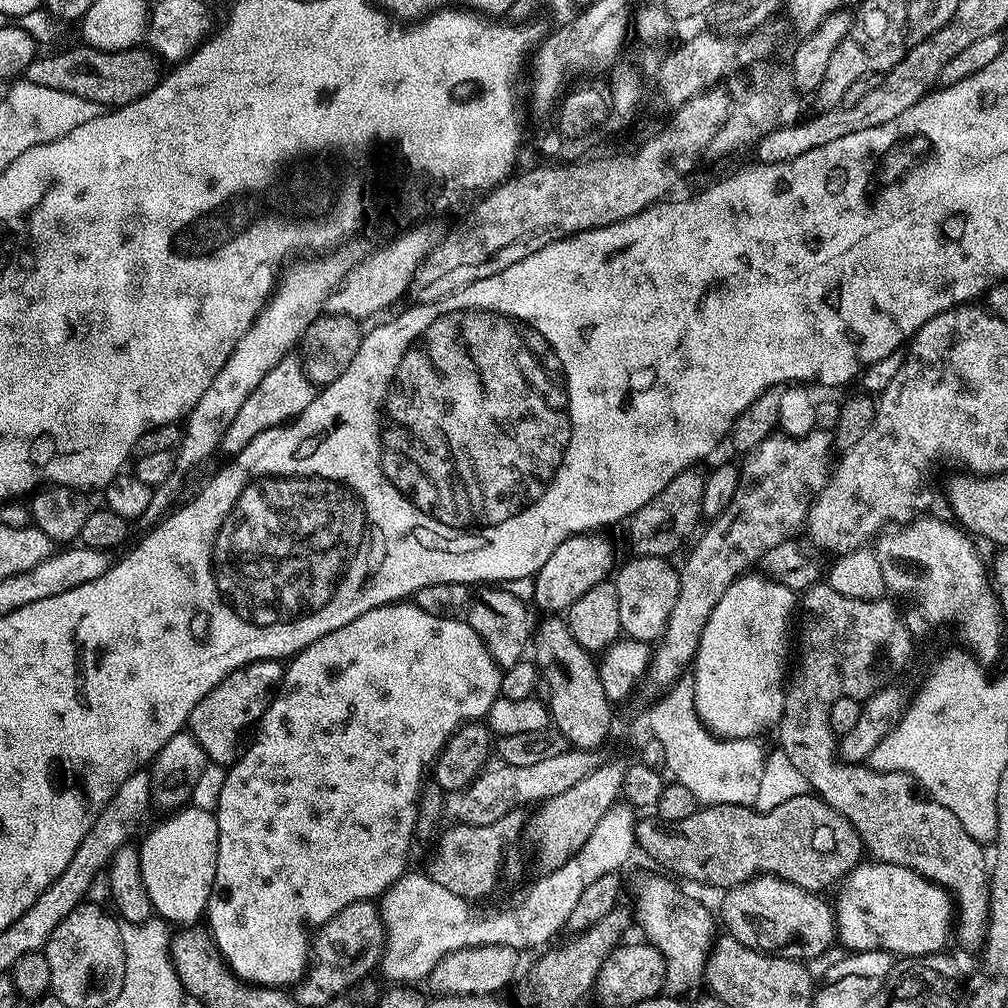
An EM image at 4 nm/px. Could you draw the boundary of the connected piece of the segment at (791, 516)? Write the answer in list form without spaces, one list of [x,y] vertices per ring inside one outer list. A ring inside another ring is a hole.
[[[813,430],[805,436],[788,436],[785,434],[773,434],[767,436],[753,452],[743,457],[744,464],[739,465],[740,481],[738,490],[726,506],[721,516],[715,517],[708,529],[695,537],[691,545],[692,553],[684,560],[684,568],[679,569],[680,589],[678,590],[678,602],[674,602],[674,610],[670,610],[667,627],[660,635],[655,645],[652,660],[648,664],[646,680],[659,690],[667,690],[680,681],[693,667],[696,659],[696,651],[700,645],[700,635],[722,594],[735,582],[745,575],[749,569],[748,564],[758,562],[766,554],[766,550],[774,550],[782,542],[793,539],[796,531],[805,527],[810,507],[810,494],[822,491],[828,485],[830,475],[830,463],[828,455],[834,452],[834,436],[831,431]]]

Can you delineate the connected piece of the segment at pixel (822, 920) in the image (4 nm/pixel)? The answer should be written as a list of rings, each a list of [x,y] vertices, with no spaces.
[[[759,873],[729,889],[723,896],[725,898],[722,902],[722,920],[726,926],[725,931],[727,935],[732,936],[747,948],[769,953],[786,950],[784,948],[796,944],[799,952],[797,955],[809,958],[826,951],[835,941],[833,907],[829,903],[827,905],[821,895],[807,891],[773,873]]]

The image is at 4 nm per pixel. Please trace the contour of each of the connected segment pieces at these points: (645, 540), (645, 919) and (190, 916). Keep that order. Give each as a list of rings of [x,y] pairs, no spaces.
[[[691,467],[682,474],[673,475],[670,482],[666,482],[666,486],[660,489],[659,494],[653,500],[646,502],[638,511],[632,513],[627,524],[629,523],[628,532],[632,535],[633,549],[631,551],[635,555],[675,557],[675,552],[684,543],[687,545],[693,533],[701,527],[700,503],[702,502],[702,490],[706,476],[704,472],[696,471],[700,470]]]
[[[664,874],[659,875],[660,876],[644,876],[637,882],[636,901],[632,904],[633,910],[636,911],[634,924],[637,924],[637,926],[648,935],[645,936],[647,943],[653,944],[662,954],[662,958],[668,967],[671,995],[680,998],[685,995],[683,992],[688,992],[695,986],[696,979],[698,979],[699,976],[701,979],[701,977],[705,975],[708,958],[714,948],[714,936],[712,940],[712,916],[708,913],[707,906],[699,904],[694,897],[687,896],[687,894],[676,885],[679,883],[677,883],[675,879],[669,878]]]
[[[185,806],[179,812],[169,815],[158,825],[144,844],[139,845],[141,858],[141,876],[144,879],[145,890],[148,892],[155,915],[176,926],[188,926],[205,913],[208,899],[212,893],[214,870],[218,862],[218,822],[211,811],[204,808]]]

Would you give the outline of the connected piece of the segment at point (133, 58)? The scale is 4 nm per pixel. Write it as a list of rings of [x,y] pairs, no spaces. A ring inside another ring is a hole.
[[[89,46],[79,47],[52,56],[35,57],[25,70],[27,81],[86,98],[102,108],[113,108],[145,96],[162,78],[159,64],[152,62],[142,46],[119,52],[100,51]]]

